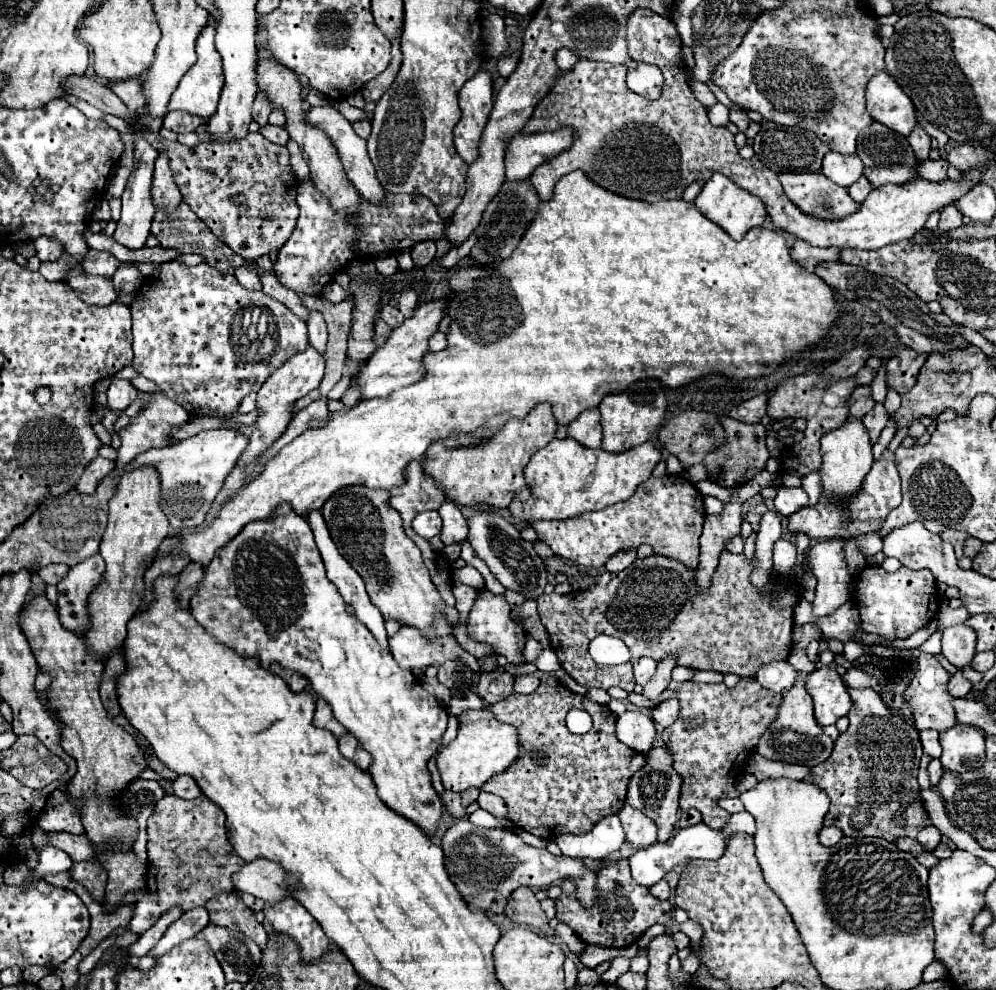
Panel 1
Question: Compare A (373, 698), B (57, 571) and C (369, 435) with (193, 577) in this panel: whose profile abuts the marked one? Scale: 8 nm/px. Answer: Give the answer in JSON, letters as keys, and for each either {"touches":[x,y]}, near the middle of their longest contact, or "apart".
{"A":{"touches":[199,588]},"B":"apart","C":{"touches":[198,563]}}

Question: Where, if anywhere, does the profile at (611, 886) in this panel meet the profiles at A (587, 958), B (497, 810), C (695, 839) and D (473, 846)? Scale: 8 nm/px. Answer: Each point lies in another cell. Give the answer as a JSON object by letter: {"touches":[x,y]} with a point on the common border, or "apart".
{"A":{"touches":[610,947]},"B":"apart","C":{"touches":[633,877]},"D":{"touches":[576,891]}}

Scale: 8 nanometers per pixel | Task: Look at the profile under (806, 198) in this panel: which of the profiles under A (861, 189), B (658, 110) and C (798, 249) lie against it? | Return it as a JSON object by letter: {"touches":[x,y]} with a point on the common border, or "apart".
{"A":{"touches":[851,197]},"B":{"touches":[810,214]},"C":"apart"}

